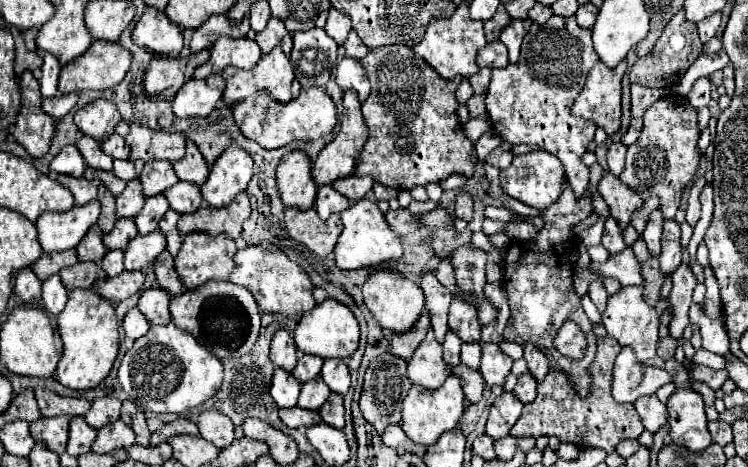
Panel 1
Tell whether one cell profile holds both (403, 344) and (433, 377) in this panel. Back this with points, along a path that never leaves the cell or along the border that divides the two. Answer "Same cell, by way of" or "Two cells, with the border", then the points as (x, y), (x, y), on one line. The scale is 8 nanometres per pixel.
Two cells, with the border (407, 361), (413, 356), (413, 353), (417, 350), (417, 347), (421, 344), (430, 328)

